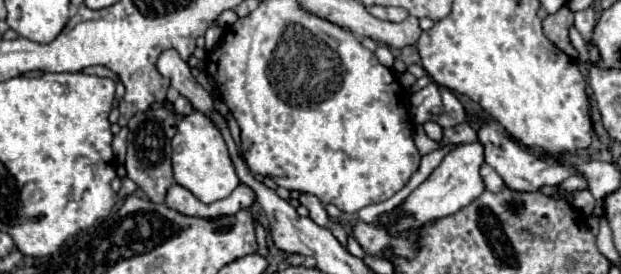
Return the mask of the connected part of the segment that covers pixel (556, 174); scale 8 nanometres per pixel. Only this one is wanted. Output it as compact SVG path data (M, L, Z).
M492 119L484 121L484 125L480 127L478 141L486 147L486 163L490 167L494 167L498 171L498 175L504 179L506 187L514 189L514 191L528 191L528 193L540 191L542 187L546 187L546 185L558 185L566 177L570 177L570 175L576 173L568 165L548 165L544 159L540 159L536 155L530 155L528 151L520 149L520 145L516 145L510 137L502 135L502 129Z

